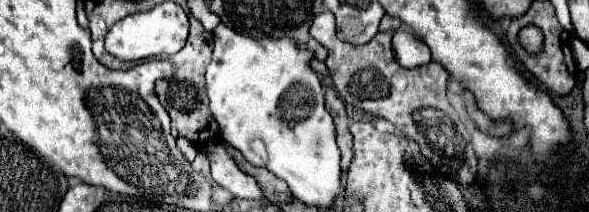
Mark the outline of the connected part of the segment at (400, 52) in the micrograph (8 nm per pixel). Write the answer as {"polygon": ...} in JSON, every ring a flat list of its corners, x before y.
{"polygon":[[396,30,392,36,392,48,398,64,402,64,404,68,416,68,430,62,430,48,410,32]]}

